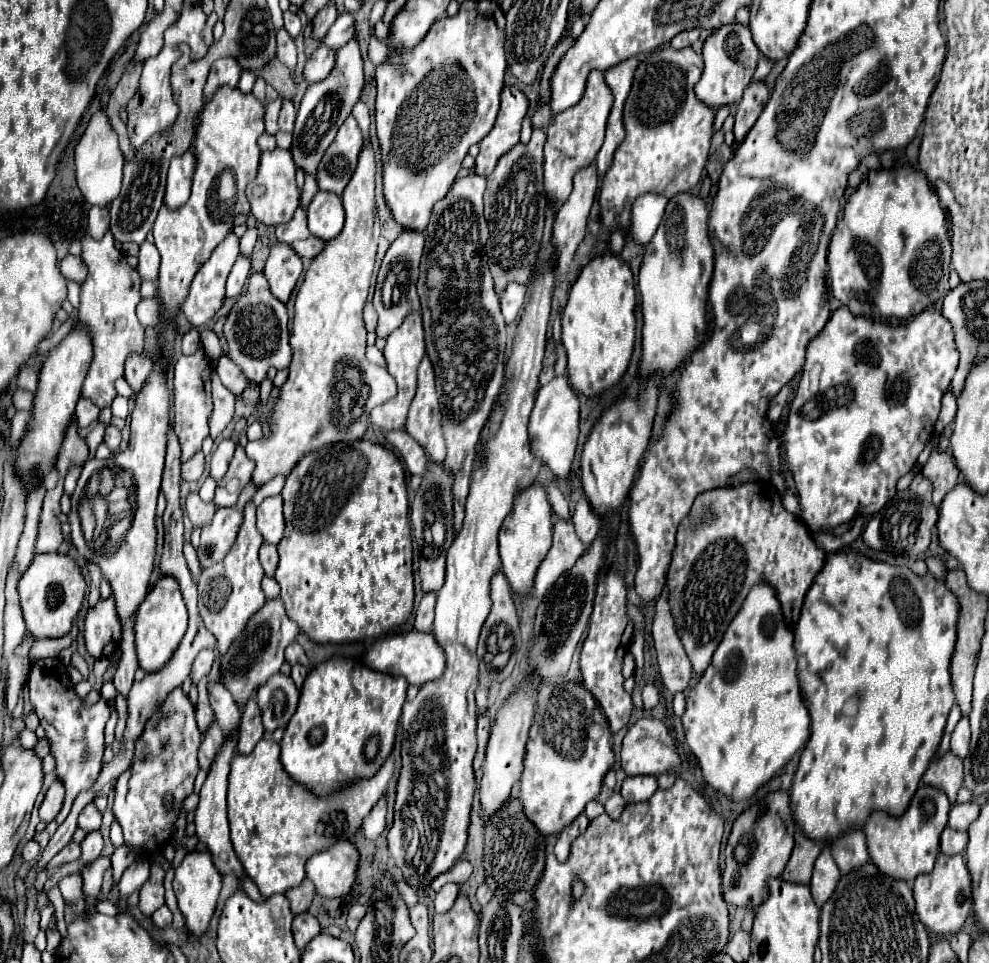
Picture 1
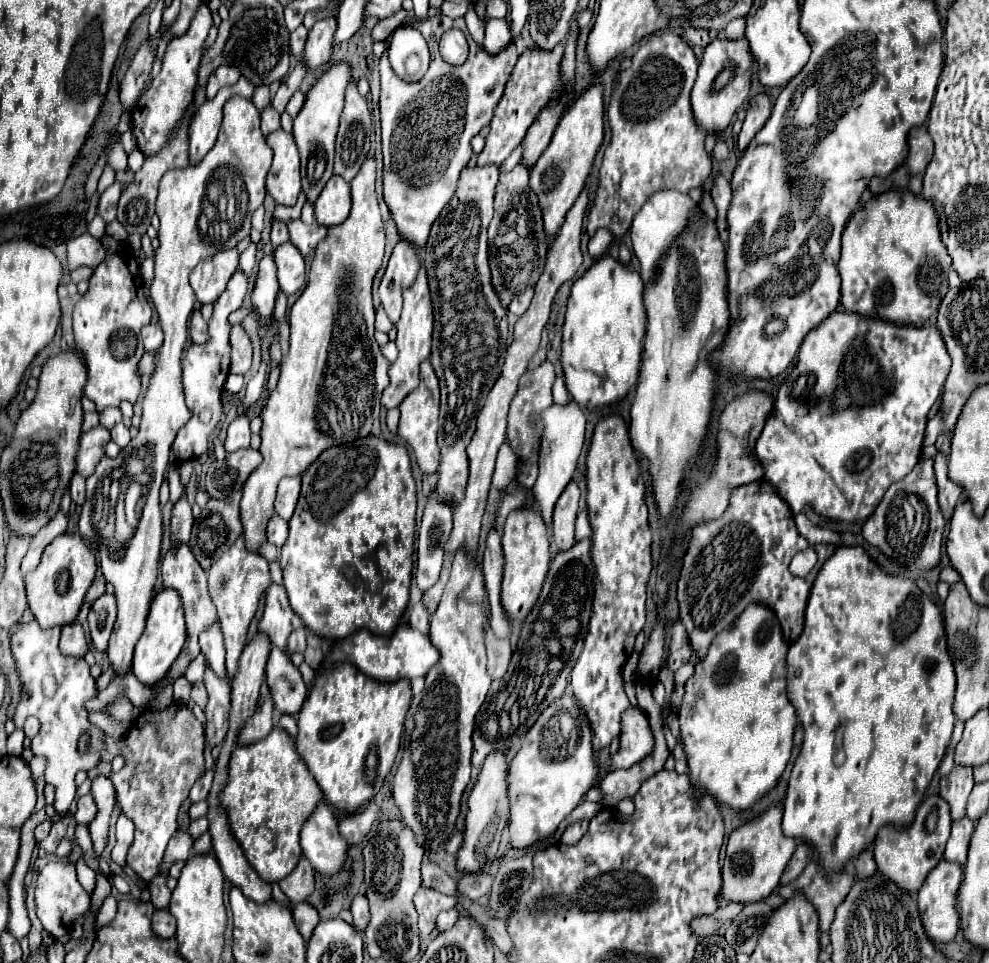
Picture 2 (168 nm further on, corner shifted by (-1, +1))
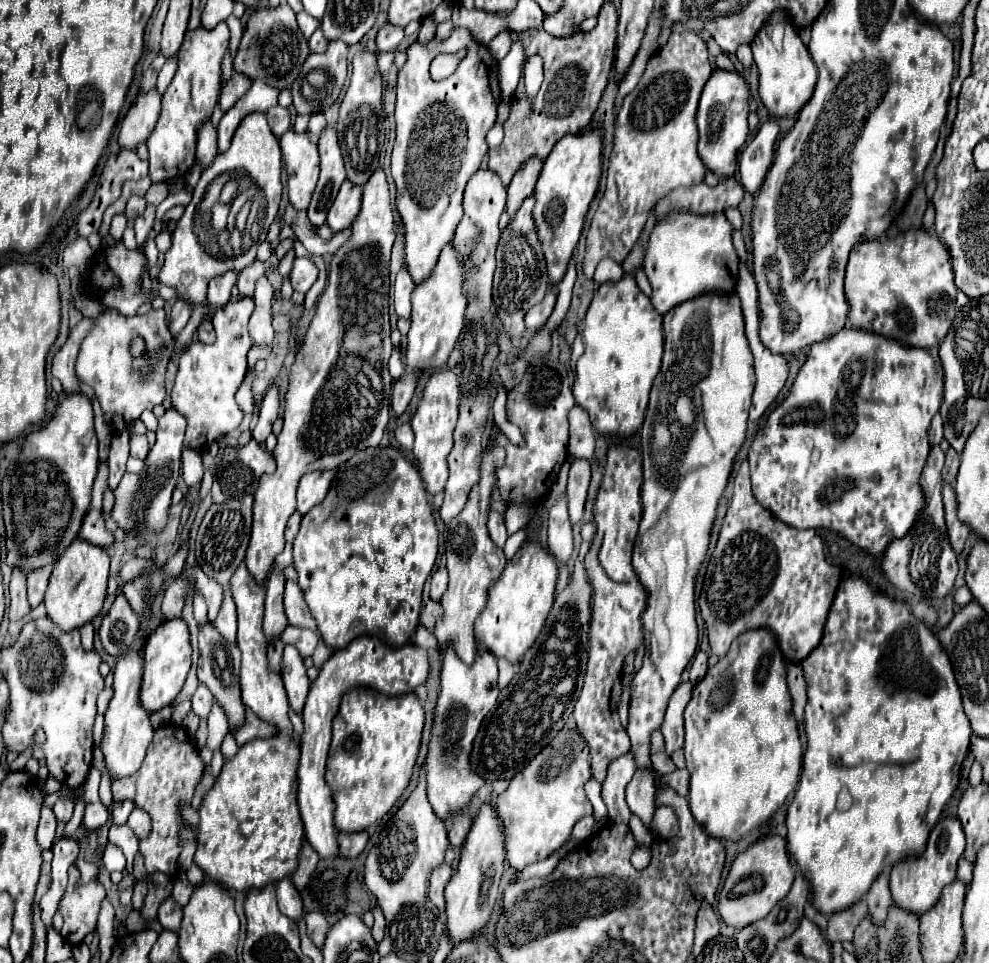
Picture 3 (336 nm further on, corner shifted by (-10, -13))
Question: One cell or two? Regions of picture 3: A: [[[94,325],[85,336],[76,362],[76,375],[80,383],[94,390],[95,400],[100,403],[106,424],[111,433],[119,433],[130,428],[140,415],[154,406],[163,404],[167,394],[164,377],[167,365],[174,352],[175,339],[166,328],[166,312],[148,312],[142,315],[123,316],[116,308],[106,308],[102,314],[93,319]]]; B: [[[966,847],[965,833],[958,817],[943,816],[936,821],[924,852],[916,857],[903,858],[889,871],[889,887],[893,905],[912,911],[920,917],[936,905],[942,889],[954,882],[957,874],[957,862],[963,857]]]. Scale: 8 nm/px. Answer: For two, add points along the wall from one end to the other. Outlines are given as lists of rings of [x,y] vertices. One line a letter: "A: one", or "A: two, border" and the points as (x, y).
A: one
B: one

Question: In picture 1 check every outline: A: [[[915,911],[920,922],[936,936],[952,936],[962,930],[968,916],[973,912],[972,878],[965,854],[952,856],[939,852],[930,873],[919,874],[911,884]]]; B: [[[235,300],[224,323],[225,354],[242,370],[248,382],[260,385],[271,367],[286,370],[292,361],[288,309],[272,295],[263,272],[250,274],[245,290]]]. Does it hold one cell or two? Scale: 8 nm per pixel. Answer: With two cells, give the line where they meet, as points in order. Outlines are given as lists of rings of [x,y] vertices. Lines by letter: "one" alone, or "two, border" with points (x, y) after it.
A: one
B: one

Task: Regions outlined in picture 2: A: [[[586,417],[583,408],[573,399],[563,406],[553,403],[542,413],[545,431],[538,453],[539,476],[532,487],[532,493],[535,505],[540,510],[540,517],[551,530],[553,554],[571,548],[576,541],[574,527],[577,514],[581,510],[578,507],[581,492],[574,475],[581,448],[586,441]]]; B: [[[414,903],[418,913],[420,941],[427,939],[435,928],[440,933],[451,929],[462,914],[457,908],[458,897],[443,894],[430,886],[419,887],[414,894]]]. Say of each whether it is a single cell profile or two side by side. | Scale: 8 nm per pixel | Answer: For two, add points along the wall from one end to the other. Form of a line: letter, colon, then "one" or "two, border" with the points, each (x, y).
A: two, border (574, 478), (566, 484), (555, 501), (551, 516), (551, 529)
B: two, border (456, 907), (442, 910), (436, 916), (436, 927)

